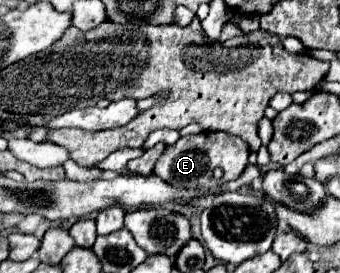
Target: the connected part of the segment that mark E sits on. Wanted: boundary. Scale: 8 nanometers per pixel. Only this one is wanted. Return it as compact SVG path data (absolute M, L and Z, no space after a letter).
M202 132L198 136L182 136L176 144L166 146L154 166L154 174L176 188L210 188L210 172L222 168L222 182L236 180L248 166L248 144L226 132Z

